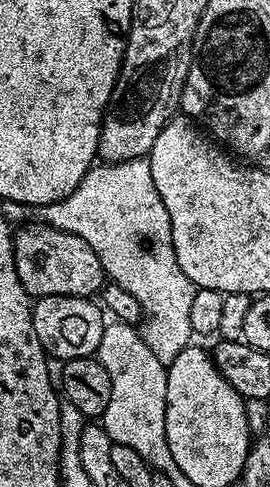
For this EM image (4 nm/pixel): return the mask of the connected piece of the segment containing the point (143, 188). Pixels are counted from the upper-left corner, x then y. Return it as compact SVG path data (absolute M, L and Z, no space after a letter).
M127 159L124 163L111 165L93 165L84 175L84 180L66 197L57 203L46 205L42 209L43 222L74 233L94 249L100 264L104 266L105 276L111 282L122 285L130 297L140 303L143 315L142 334L146 345L158 361L165 365L172 363L182 349L193 342L190 329L190 305L194 302L194 293L198 288L182 273L178 265L178 257L172 244L172 222L170 213L166 213L166 205L162 205L162 197L158 197L158 189L154 189L154 177L150 173L150 161L143 159Z

